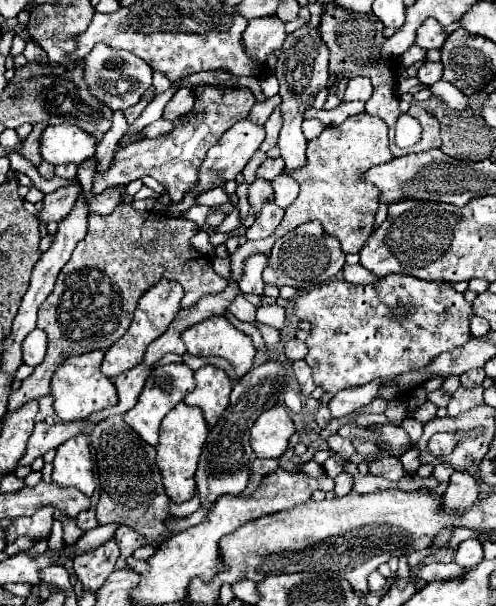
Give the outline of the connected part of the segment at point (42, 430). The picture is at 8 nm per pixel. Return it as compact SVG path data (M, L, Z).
M40 422L34 426L34 432L28 440L28 450L26 450L26 456L20 460L22 466L26 464L32 464L34 458L38 456L44 456L48 450L52 448L58 448L62 442L66 442L68 438L74 438L76 434L80 434L84 430L84 424L86 422L74 422L74 424L46 424L46 422Z

